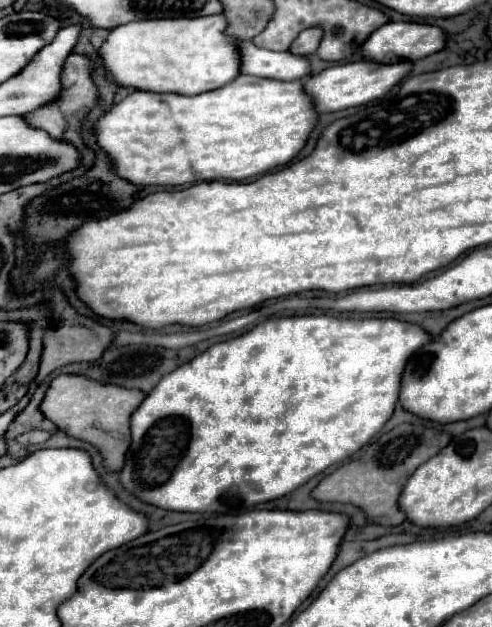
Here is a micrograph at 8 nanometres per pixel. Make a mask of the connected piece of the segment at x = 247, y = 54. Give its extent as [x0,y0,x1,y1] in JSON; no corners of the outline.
[237,41,311,81]

